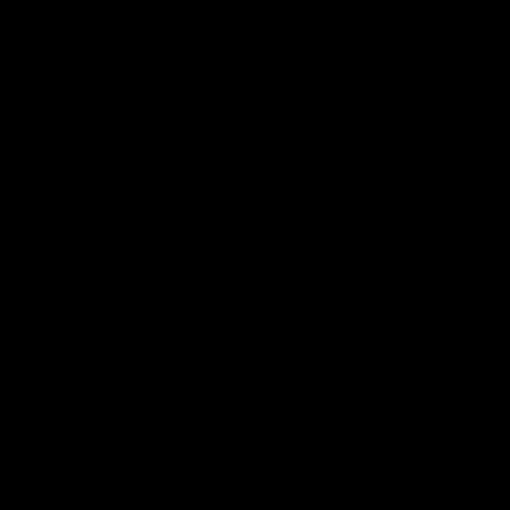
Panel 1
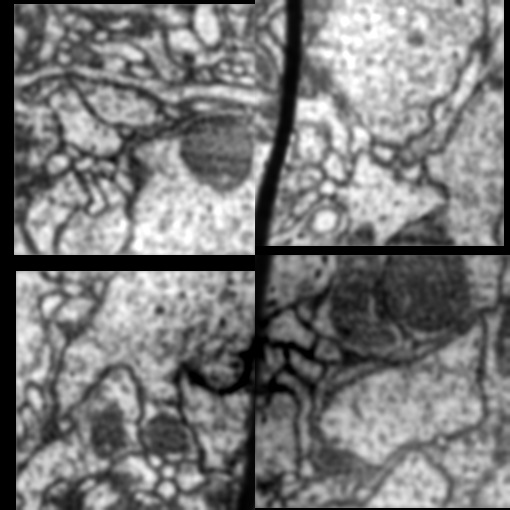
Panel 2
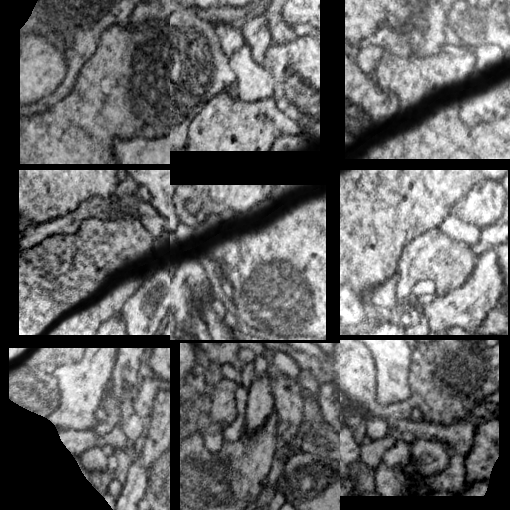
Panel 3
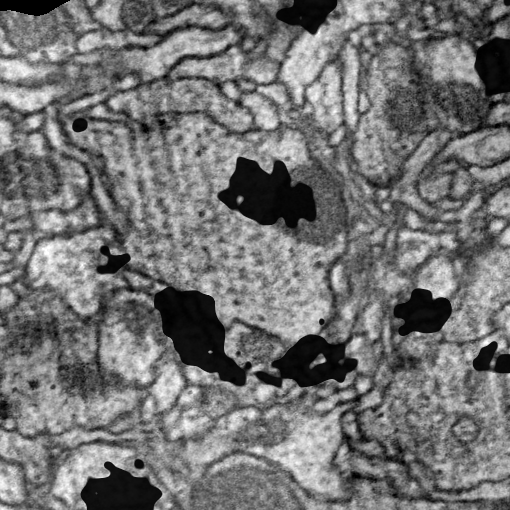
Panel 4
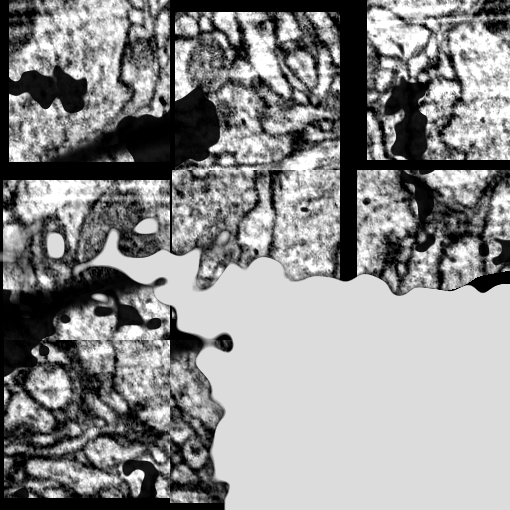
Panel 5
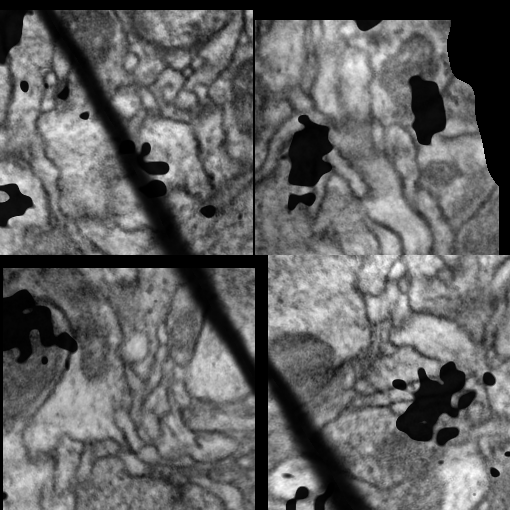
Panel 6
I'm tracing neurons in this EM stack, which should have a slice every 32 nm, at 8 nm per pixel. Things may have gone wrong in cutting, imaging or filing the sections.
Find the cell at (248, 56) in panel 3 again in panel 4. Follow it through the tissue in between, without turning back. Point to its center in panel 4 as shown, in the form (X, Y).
(171, 380)

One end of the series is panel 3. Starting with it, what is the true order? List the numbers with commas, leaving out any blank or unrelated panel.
3, 2, 5, 6, 4

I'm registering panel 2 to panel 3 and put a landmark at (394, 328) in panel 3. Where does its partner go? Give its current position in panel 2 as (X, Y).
(107, 160)

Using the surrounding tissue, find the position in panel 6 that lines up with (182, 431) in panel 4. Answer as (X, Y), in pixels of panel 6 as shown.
(87, 272)

